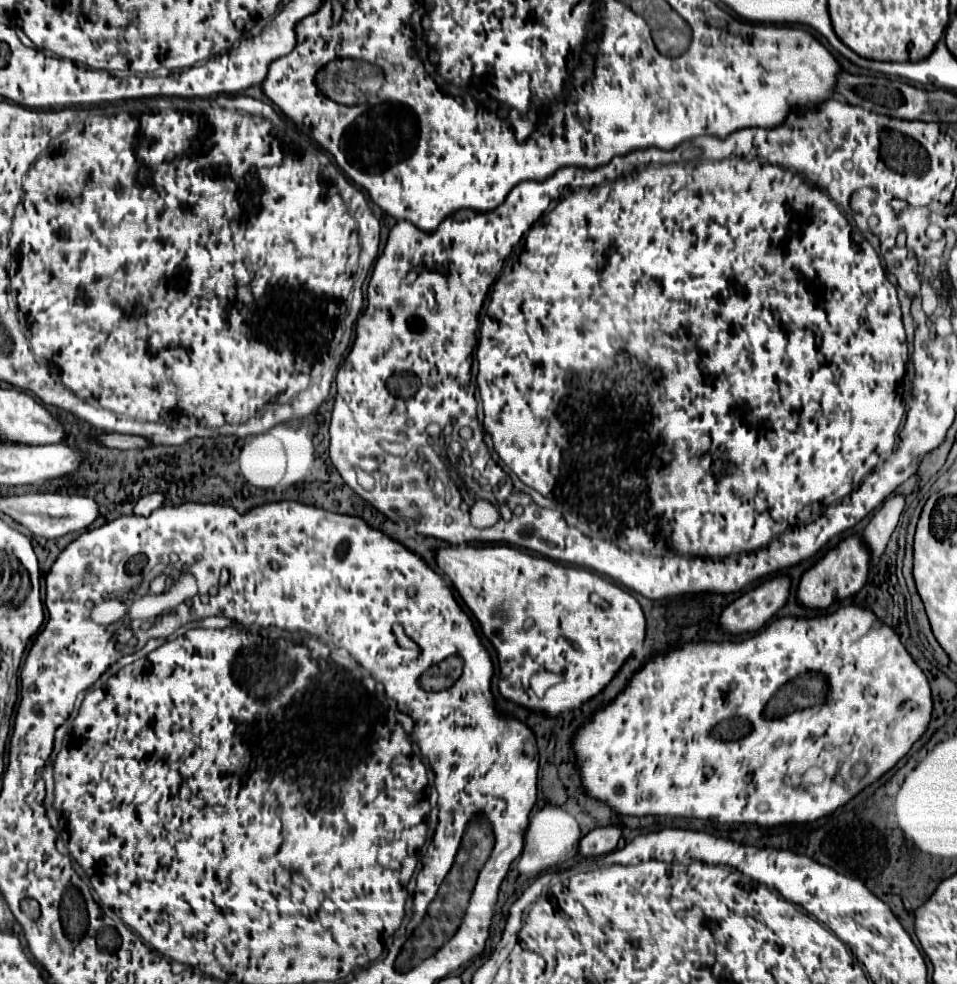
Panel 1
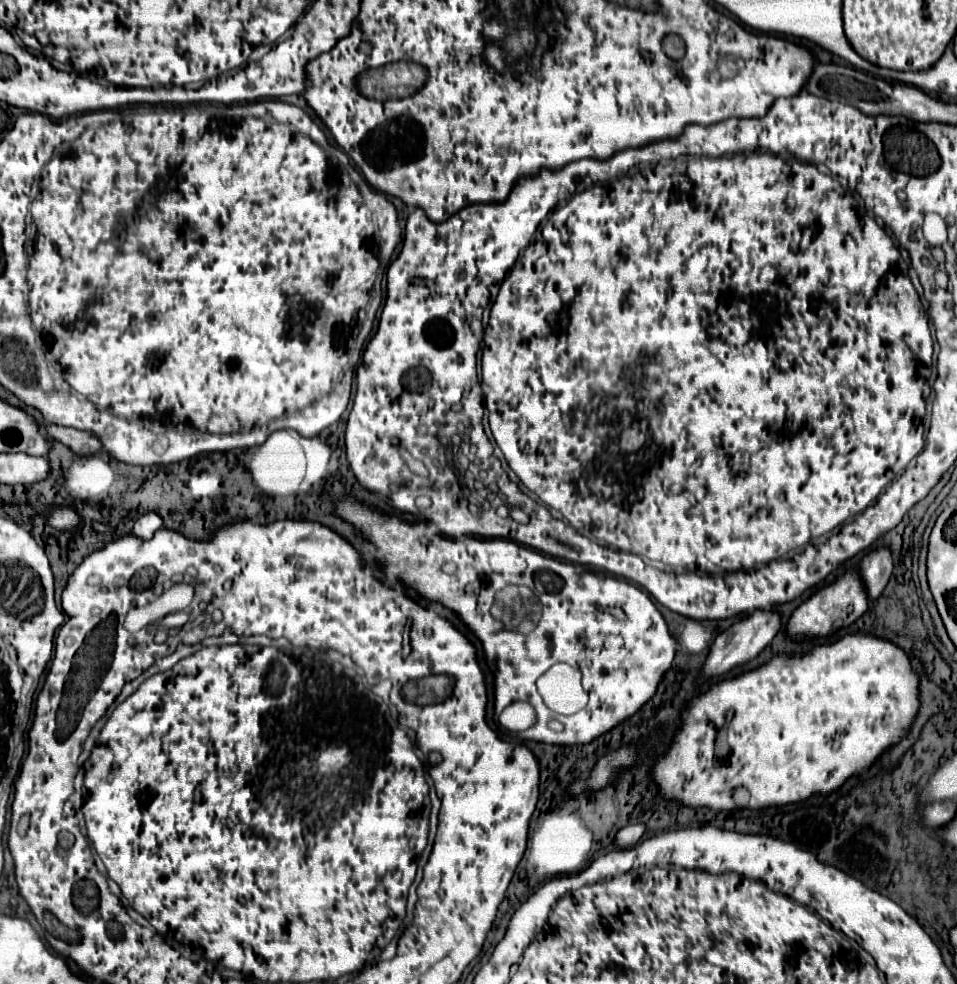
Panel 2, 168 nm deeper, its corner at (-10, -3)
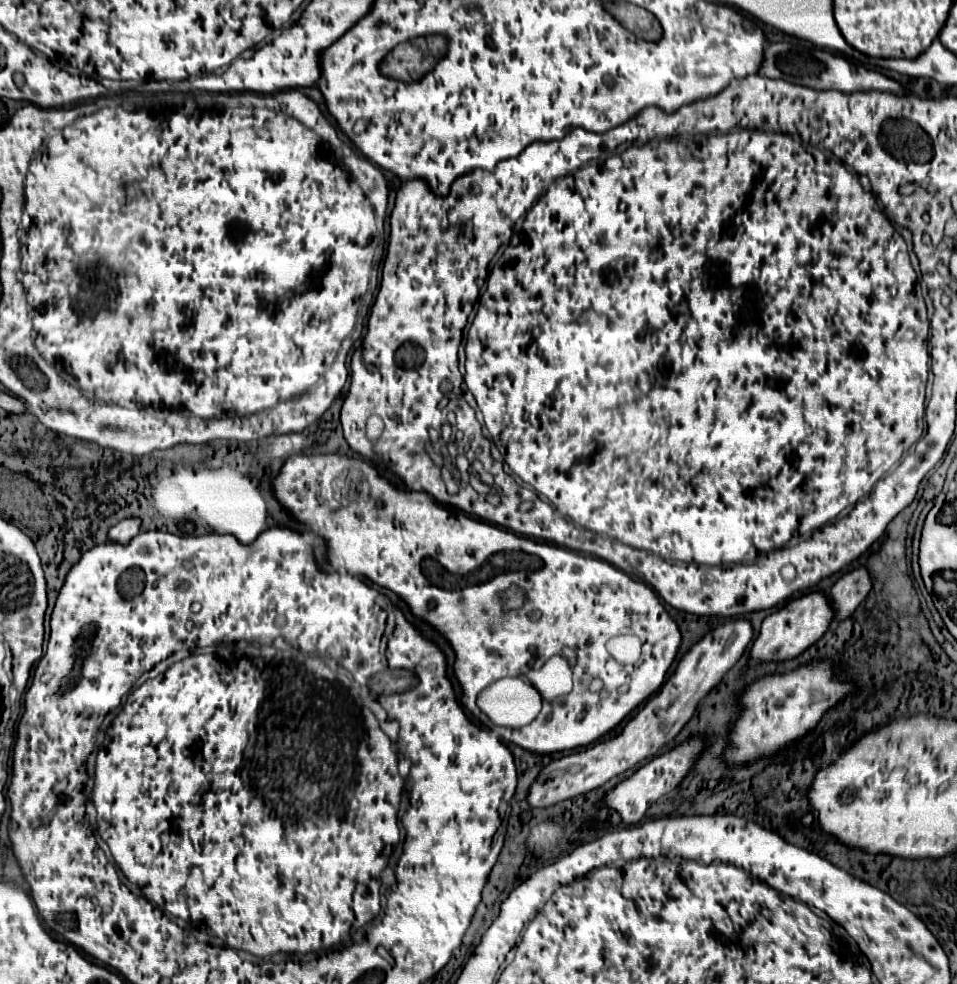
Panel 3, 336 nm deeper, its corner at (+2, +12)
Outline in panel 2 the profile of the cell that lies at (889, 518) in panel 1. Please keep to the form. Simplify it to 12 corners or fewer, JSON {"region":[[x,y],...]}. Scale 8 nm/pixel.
{"region":[[875,550],[857,572],[871,602],[881,596],[893,572],[891,552]]}

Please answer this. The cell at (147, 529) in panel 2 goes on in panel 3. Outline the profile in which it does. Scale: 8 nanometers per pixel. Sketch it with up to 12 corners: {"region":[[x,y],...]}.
{"region":[[139,517],[123,519],[109,531],[111,541],[127,543],[141,531]]}

